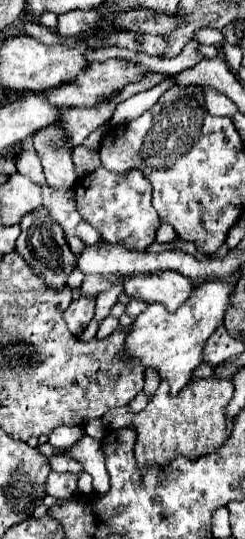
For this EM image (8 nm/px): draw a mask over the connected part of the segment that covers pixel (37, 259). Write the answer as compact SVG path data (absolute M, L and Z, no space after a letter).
M44 206L38 212L30 212L30 216L24 216L22 222L20 222L20 226L22 226L22 234L16 240L16 252L32 268L32 272L38 278L42 278L50 288L62 290L66 286L68 276L76 268L76 256L70 252L62 230L50 218L50 214L48 214L48 210Z

